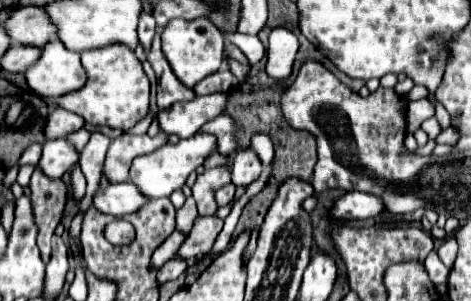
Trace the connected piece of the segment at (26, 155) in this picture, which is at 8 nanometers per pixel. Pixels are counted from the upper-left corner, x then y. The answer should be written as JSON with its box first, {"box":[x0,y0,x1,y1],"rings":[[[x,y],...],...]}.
{"box":[18,144,42,164],"rings":[[[34,144],[34,146],[28,146],[24,152],[22,152],[22,158],[18,160],[18,164],[36,164],[40,160],[40,154],[42,154],[42,144]]]}

